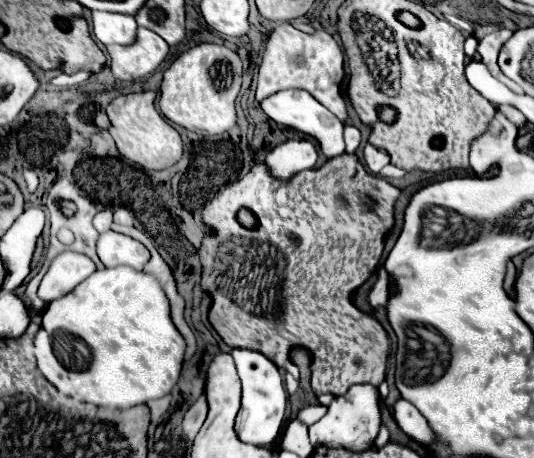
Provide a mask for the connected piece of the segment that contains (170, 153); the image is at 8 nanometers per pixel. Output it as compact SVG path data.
M140 91L130 95L116 97L108 107L106 115L110 119L108 133L116 141L116 147L122 157L144 169L166 169L172 167L182 157L182 139L178 131L156 111L154 107L154 91Z

